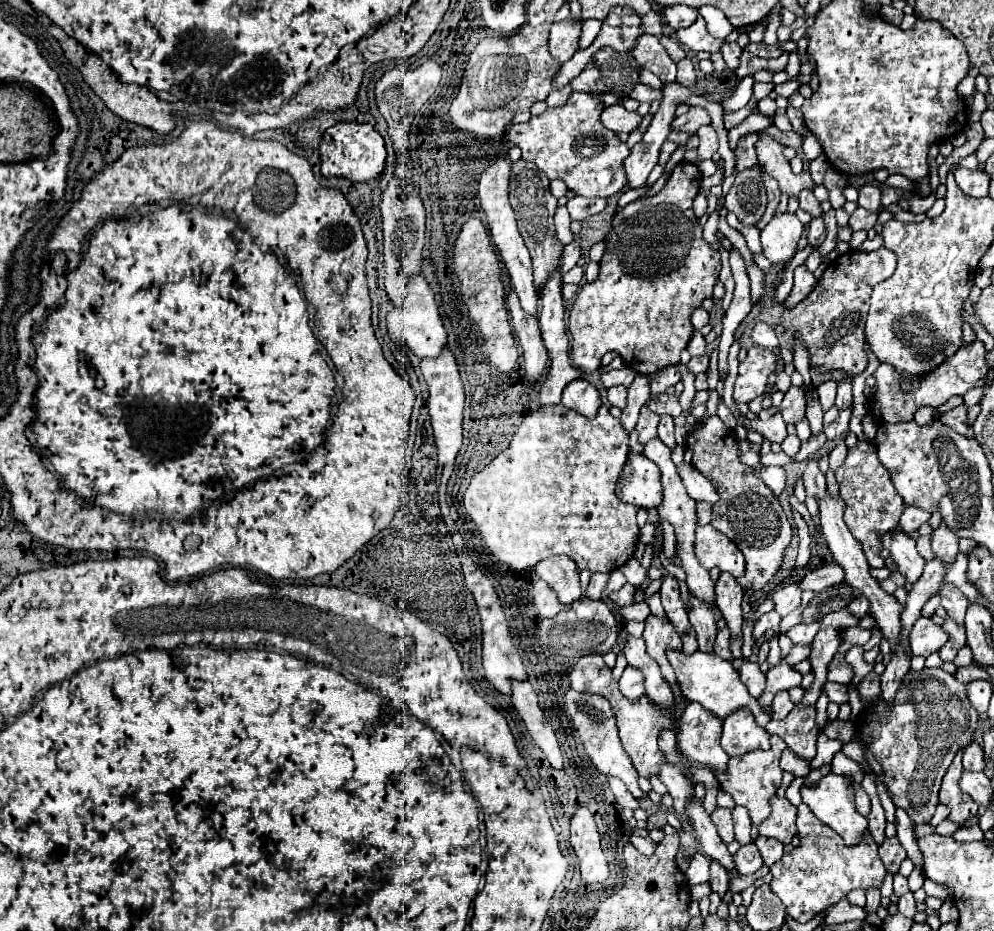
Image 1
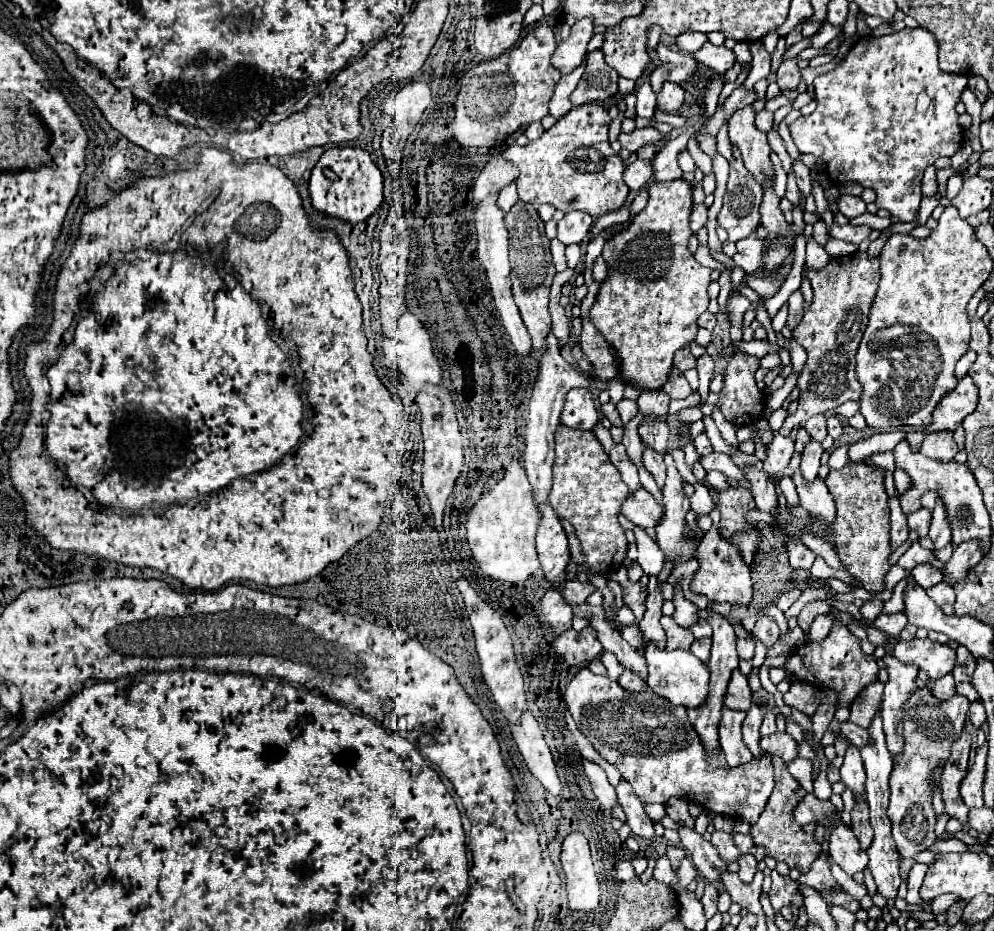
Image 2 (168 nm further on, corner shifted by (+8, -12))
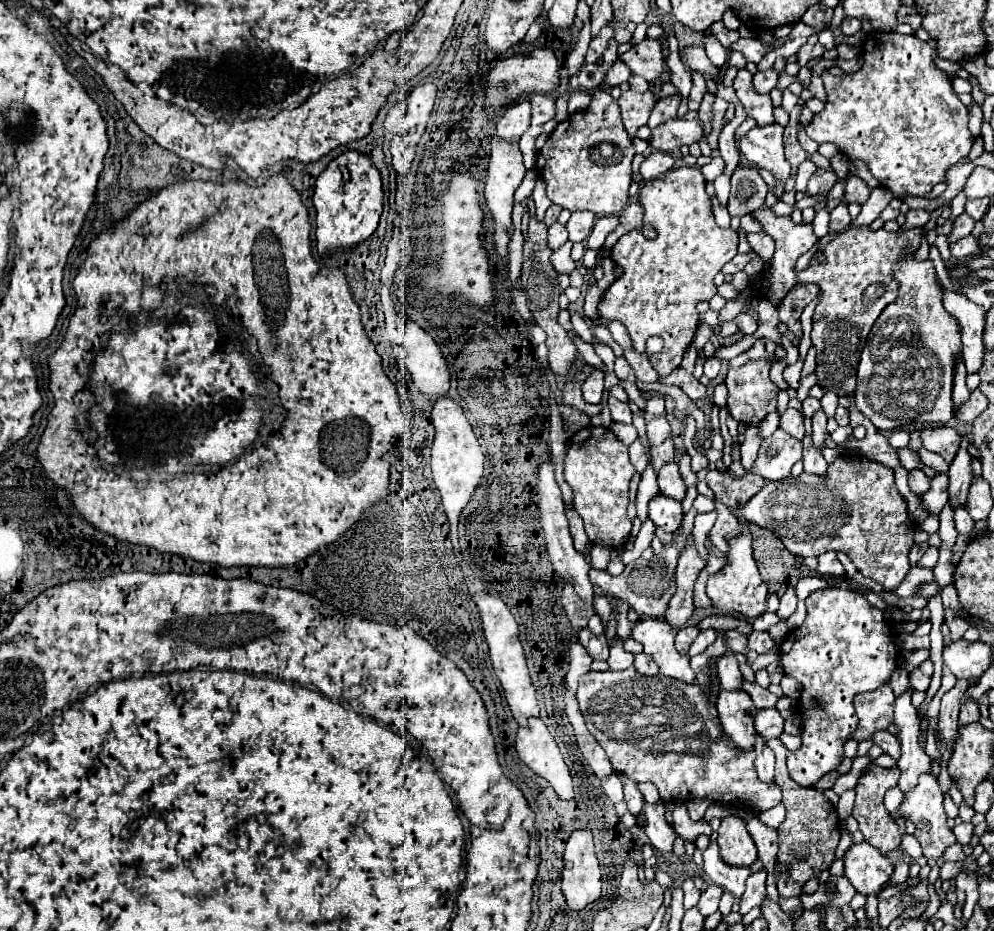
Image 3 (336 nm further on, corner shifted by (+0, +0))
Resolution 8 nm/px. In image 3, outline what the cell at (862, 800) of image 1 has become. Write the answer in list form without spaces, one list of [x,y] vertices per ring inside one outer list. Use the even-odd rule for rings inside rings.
[[[870,763],[868,771],[862,773],[862,777],[860,777],[858,785],[856,785],[856,803],[854,803],[852,815],[860,823],[860,831],[864,833],[864,839],[870,845],[874,845],[876,849],[880,849],[882,853],[888,853],[892,849],[898,849],[900,847],[900,839],[902,839],[900,829],[896,827],[894,819],[888,815],[888,811],[884,807],[884,793],[898,783],[898,777],[900,777],[898,767],[884,769],[884,767],[878,767],[878,765]]]

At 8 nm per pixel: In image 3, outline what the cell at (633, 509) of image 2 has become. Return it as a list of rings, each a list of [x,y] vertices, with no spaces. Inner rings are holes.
[[[658,493],[654,499],[650,499],[648,513],[650,513],[650,519],[654,521],[654,525],[662,527],[668,533],[674,533],[682,523],[680,503],[672,497],[662,495],[662,493]]]

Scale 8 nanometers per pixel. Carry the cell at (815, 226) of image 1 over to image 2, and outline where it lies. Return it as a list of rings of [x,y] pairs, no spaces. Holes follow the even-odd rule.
[[[822,219],[814,225],[814,235],[812,235],[812,237],[814,237],[814,241],[816,241],[818,245],[822,245],[822,247],[824,247],[826,241],[830,239],[830,237],[828,237],[828,227],[826,227],[826,223],[824,223]]]

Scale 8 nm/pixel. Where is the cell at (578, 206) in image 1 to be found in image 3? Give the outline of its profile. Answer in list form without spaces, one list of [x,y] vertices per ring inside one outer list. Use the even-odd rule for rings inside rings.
[[[574,211],[572,217],[566,223],[566,229],[570,233],[570,241],[584,241],[590,235],[590,229],[596,221],[596,215],[590,215],[588,211]]]

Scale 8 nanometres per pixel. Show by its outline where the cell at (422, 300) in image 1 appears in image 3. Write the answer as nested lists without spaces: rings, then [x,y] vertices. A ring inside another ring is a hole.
[[[406,321],[406,335],[402,347],[406,349],[404,365],[426,395],[446,395],[450,387],[450,369],[438,343],[414,321]]]

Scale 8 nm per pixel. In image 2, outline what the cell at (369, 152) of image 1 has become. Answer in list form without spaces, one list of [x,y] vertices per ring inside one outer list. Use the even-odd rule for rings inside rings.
[[[334,147],[312,169],[310,199],[316,211],[356,225],[372,217],[382,205],[382,175],[366,151],[358,147]]]

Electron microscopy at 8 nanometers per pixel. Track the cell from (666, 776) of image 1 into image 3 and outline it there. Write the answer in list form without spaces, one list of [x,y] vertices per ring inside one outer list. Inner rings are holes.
[[[712,841],[708,849],[704,849],[704,873],[708,881],[722,887],[724,891],[732,893],[734,897],[742,897],[746,877],[750,875],[748,867],[730,867],[728,863],[722,863],[722,857],[718,855],[718,843]]]

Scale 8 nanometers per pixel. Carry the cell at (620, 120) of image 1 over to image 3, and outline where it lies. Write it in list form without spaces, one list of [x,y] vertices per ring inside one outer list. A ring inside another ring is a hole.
[[[668,119],[668,123],[660,123],[654,127],[650,137],[650,147],[658,151],[674,151],[682,145],[690,145],[702,137],[702,127],[698,121],[686,119]]]

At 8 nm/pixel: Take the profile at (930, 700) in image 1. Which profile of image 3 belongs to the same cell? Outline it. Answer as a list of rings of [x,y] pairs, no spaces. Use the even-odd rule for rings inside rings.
[[[932,771],[922,773],[920,779],[918,779],[918,785],[912,787],[912,791],[904,793],[904,799],[902,799],[900,807],[898,807],[898,813],[916,825],[914,837],[920,841],[926,859],[942,857],[944,849],[956,843],[956,837],[954,837],[952,829],[946,825],[946,811],[942,807],[942,791],[940,791],[940,785],[938,785]]]

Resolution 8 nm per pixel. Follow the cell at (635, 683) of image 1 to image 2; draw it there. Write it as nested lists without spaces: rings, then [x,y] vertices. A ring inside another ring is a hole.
[[[624,671],[622,675],[620,675],[620,679],[618,679],[618,683],[626,689],[626,691],[646,691],[648,689],[648,685],[644,683],[644,679],[642,677],[638,677],[636,673],[632,673],[632,671]]]

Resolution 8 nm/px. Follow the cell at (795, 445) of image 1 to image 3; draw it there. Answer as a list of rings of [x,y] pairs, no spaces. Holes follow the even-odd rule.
[[[780,427],[762,441],[758,459],[752,471],[766,481],[782,481],[790,475],[794,463],[802,459],[802,443],[792,435],[786,435]]]

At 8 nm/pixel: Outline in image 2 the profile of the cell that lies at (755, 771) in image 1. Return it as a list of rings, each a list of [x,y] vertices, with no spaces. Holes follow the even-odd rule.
[[[588,669],[576,673],[576,677],[568,683],[564,693],[566,707],[574,707],[572,717],[580,729],[580,733],[592,743],[592,747],[612,765],[618,767],[622,779],[632,785],[636,795],[644,803],[668,803],[670,797],[678,797],[684,801],[692,801],[702,805],[706,811],[728,815],[732,819],[742,819],[754,825],[760,813],[766,807],[766,801],[774,789],[774,769],[770,755],[762,755],[762,759],[752,759],[750,763],[728,767],[723,752],[719,749],[708,753],[698,739],[692,723],[688,721],[686,707],[672,705],[668,699],[662,699],[654,691],[628,693],[618,685],[618,681],[610,681],[608,677],[594,675]]]

